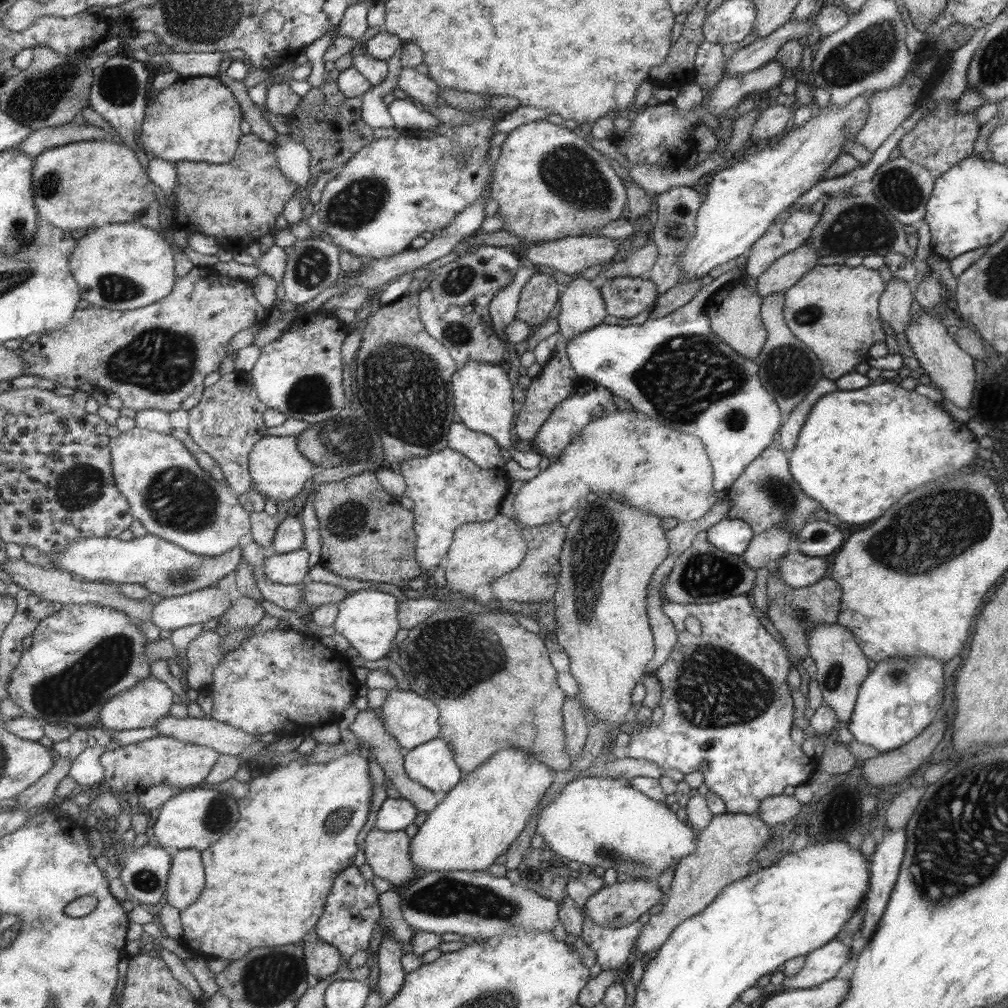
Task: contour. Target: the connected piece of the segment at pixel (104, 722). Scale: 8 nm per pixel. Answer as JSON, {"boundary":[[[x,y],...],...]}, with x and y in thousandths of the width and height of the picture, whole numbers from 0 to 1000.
{"boundary":[[[147,673],[134,684],[119,688],[101,704],[100,720],[112,724],[149,722],[169,708],[173,688],[163,677]]]}

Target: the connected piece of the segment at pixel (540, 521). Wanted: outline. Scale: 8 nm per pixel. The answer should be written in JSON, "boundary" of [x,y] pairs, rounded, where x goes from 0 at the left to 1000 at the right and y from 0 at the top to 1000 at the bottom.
{"boundary":[[[612,407],[612,409],[609,409],[608,411],[603,411],[602,413],[597,413],[595,416],[587,417],[587,419],[575,429],[575,433],[571,433],[566,440],[558,447],[558,450],[553,453],[551,458],[546,459],[545,462],[542,465],[537,466],[532,473],[522,477],[522,479],[518,481],[510,495],[509,513],[521,522],[539,521],[548,517],[554,517],[558,510],[572,503],[575,494],[587,495],[593,490],[593,488],[602,488],[608,493],[625,499],[632,505],[645,500],[644,507],[654,513],[673,514],[673,518],[692,517],[694,514],[701,512],[706,504],[709,504],[710,486],[708,480],[708,463],[706,462],[704,451],[702,450],[701,444],[698,442],[696,436],[688,431],[677,431],[676,428],[673,429],[673,427],[667,424],[659,423],[658,420],[645,415],[645,413],[639,412],[634,408],[630,407],[629,409],[624,409],[624,407]]]}

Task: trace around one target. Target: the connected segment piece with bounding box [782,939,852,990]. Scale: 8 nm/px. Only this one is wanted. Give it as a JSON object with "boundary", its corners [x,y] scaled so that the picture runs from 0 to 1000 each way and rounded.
{"boundary":[[[831,932],[825,933],[801,946],[797,961],[788,968],[780,968],[776,977],[779,982],[813,978],[827,970],[833,960],[843,954],[844,945],[845,941],[840,937]]]}

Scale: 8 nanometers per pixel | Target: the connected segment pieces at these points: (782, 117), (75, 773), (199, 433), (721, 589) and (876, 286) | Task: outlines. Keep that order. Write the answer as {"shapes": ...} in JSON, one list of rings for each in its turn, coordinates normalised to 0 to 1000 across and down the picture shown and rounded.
{"shapes":[[[[769,103],[768,105],[757,108],[756,114],[750,118],[744,141],[752,139],[764,139],[767,136],[775,136],[782,125],[782,121],[787,118],[789,106],[782,106]]],[[[95,739],[85,743],[74,755],[69,770],[73,771],[80,780],[90,781],[105,772],[105,761],[101,756],[106,746],[103,740]]],[[[233,366],[220,372],[212,382],[204,384],[197,401],[187,408],[188,433],[214,457],[225,479],[238,491],[252,485],[247,452],[254,438],[264,434],[266,424],[260,413],[266,407],[252,387],[250,372]]],[[[698,527],[693,528],[687,542],[673,553],[658,581],[657,591],[660,596],[681,600],[709,598],[725,591],[740,590],[740,587],[748,583],[748,573],[750,565],[736,558],[736,551],[712,546],[702,537],[701,527]]],[[[825,262],[825,264],[810,263],[809,267],[796,274],[785,284],[778,296],[778,315],[782,324],[790,335],[794,335],[802,345],[813,356],[817,375],[831,377],[831,375],[847,369],[853,359],[858,359],[862,353],[863,343],[869,339],[879,337],[875,329],[873,312],[871,312],[871,298],[875,298],[877,280],[871,268],[861,268],[856,263],[845,266],[838,262]]]]}

